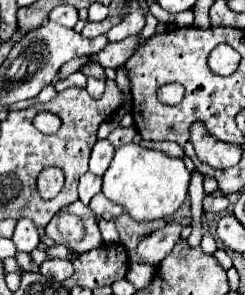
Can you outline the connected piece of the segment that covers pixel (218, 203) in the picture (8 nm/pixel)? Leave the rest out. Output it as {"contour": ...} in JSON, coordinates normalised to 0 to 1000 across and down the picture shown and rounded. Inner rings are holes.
{"contour":[[[845,661],[829,675],[829,708],[837,719],[894,722],[914,715],[935,692],[935,678],[922,661],[878,668],[869,661]]]}

